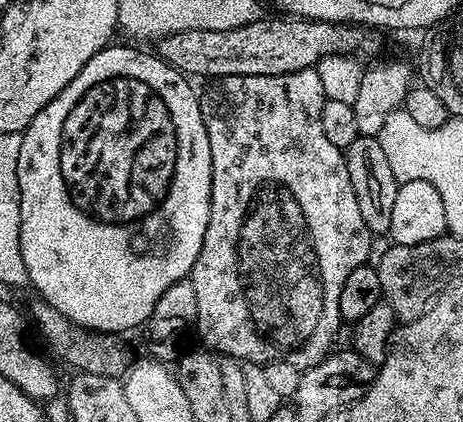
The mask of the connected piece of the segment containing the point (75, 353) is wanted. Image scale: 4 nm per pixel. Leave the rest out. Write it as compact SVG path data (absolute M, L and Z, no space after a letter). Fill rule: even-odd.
M36 301L32 307L32 319L40 330L46 346L52 350L53 360L61 359L76 373L98 373L98 377L114 377L120 379L128 374L133 362L132 351L123 343L121 336L116 333L92 331L89 327L79 327L72 323L58 309L43 301Z

